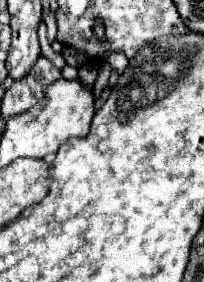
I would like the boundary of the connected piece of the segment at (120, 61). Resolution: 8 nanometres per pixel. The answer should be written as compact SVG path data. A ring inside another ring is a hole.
M108 53L108 55L104 55L102 60L110 63L112 69L116 69L118 73L124 73L124 67L128 65L128 58L123 53Z

